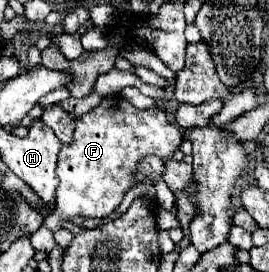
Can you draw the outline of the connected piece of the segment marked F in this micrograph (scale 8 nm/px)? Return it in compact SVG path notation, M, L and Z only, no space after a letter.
M123 96L103 98L103 102L81 116L75 126L73 144L63 146L57 162L57 206L43 224L59 230L63 220L71 216L107 218L123 200L125 192L135 184L135 168L143 156L155 154L163 160L173 156L181 144L181 132L169 122L167 114L153 108L139 110Z

